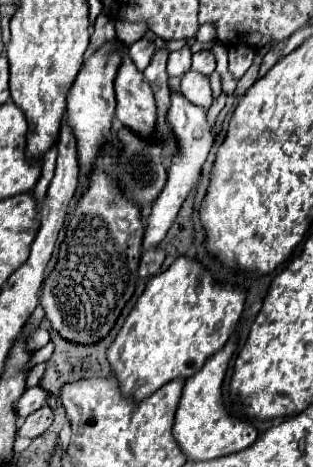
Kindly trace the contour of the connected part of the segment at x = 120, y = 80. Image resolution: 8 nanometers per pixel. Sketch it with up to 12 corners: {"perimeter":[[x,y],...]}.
{"perimeter":[[125,45],[115,77],[115,117],[141,137],[157,119],[153,91]]}

